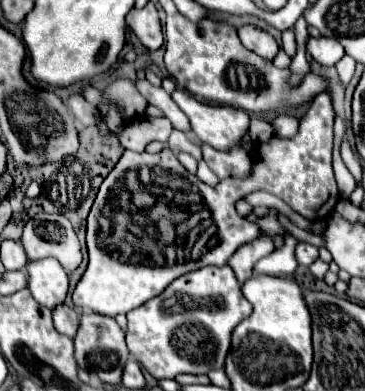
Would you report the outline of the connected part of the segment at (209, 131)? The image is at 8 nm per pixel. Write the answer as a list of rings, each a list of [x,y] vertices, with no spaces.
[[[175,90],[173,100],[189,116],[193,132],[217,150],[239,146],[249,130],[249,116],[239,108],[199,102],[187,90]]]

